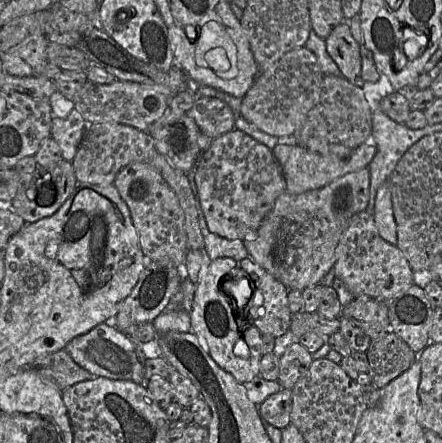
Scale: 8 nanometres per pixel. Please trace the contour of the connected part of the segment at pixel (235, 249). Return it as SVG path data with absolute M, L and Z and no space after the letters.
M192 183L191 190L197 210L199 228L204 240L204 248L210 260L212 261L218 258L232 258L239 263L243 259L249 257L243 241L230 241L209 231L200 205L196 183Z

